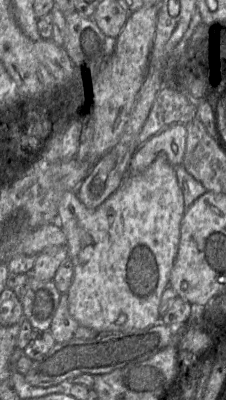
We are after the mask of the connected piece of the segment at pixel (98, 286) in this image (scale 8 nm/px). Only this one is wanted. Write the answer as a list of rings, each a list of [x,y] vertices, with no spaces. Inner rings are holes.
[[[159,152],[156,159],[140,174],[128,174],[119,188],[112,193],[96,209],[86,208],[78,199],[76,191],[66,191],[59,200],[57,215],[54,222],[66,236],[66,248],[68,259],[73,264],[74,275],[71,286],[67,292],[70,315],[82,326],[91,328],[98,333],[123,332],[130,330],[142,330],[156,324],[159,316],[159,305],[163,291],[169,286],[170,273],[178,251],[180,241],[180,224],[185,213],[183,194],[178,185],[174,167],[168,162],[164,152]]]

